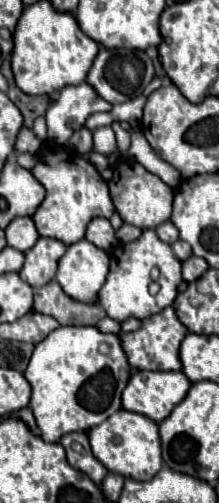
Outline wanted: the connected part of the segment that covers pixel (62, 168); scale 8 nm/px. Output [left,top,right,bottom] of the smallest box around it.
[32,145,116,245]

